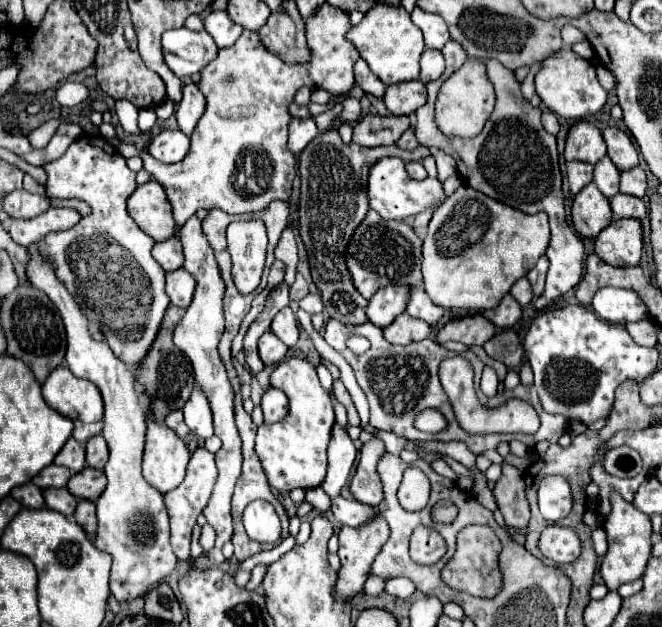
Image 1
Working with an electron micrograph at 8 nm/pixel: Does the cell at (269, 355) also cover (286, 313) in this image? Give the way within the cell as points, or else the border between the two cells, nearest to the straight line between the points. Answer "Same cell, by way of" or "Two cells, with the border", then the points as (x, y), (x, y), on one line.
Two cells, with the border (270, 331), (272, 331), (272, 333), (274, 333), (274, 335), (276, 335), (276, 337), (278, 337), (280, 341), (283, 341), (290, 349)

